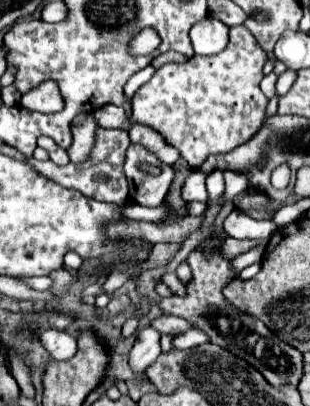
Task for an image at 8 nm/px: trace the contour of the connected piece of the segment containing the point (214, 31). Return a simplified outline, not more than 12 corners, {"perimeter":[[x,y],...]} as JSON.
{"perimeter":[[205,17],[191,29],[197,55],[215,55],[227,45],[229,27]]}

